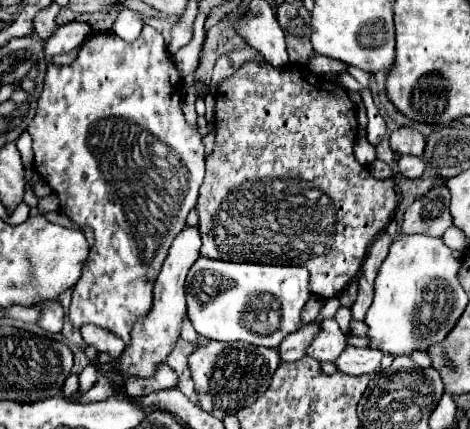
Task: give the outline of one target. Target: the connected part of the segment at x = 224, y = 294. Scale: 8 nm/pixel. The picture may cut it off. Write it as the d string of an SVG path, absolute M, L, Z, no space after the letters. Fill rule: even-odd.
M198 258L186 278L188 316L198 334L220 342L248 342L278 348L284 336L302 328L304 304L312 298L304 266L272 266Z

